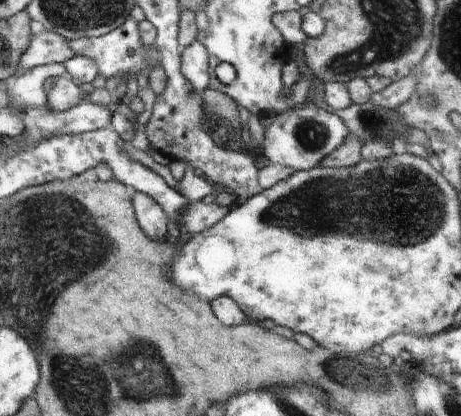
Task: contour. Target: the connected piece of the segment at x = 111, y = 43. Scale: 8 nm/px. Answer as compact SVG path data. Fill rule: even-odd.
M133 17L127 18L125 23L121 24L121 27L113 29L102 36L95 37L80 37L79 39L74 39L69 41L69 47L71 51L75 53L75 56L87 57L91 59L97 69L99 69L99 77L103 79L111 79L115 75L125 75L128 76L138 75L141 71L151 71L157 67L159 62L159 55L157 55L157 49L155 49L155 44L153 47L145 47L143 41L141 41L141 34L139 33L138 22L135 21Z

